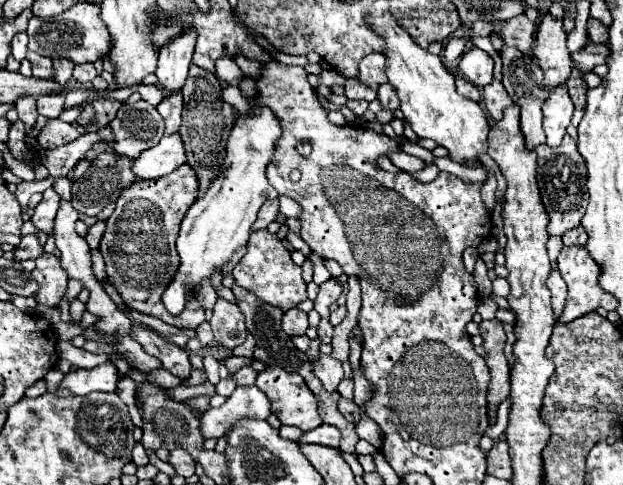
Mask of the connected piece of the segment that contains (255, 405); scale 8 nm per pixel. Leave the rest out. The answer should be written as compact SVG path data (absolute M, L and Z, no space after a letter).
M236 387L232 397L218 407L208 409L200 417L200 433L204 439L220 439L226 429L236 425L242 417L256 417L256 419L268 419L270 415L270 401L264 397L264 393L256 387Z

